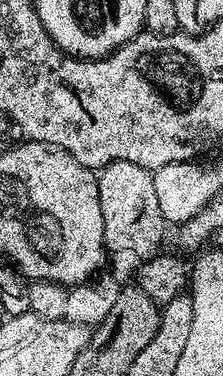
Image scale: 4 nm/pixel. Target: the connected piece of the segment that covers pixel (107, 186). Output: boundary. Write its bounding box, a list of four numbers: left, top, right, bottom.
[97,161,167,259]

